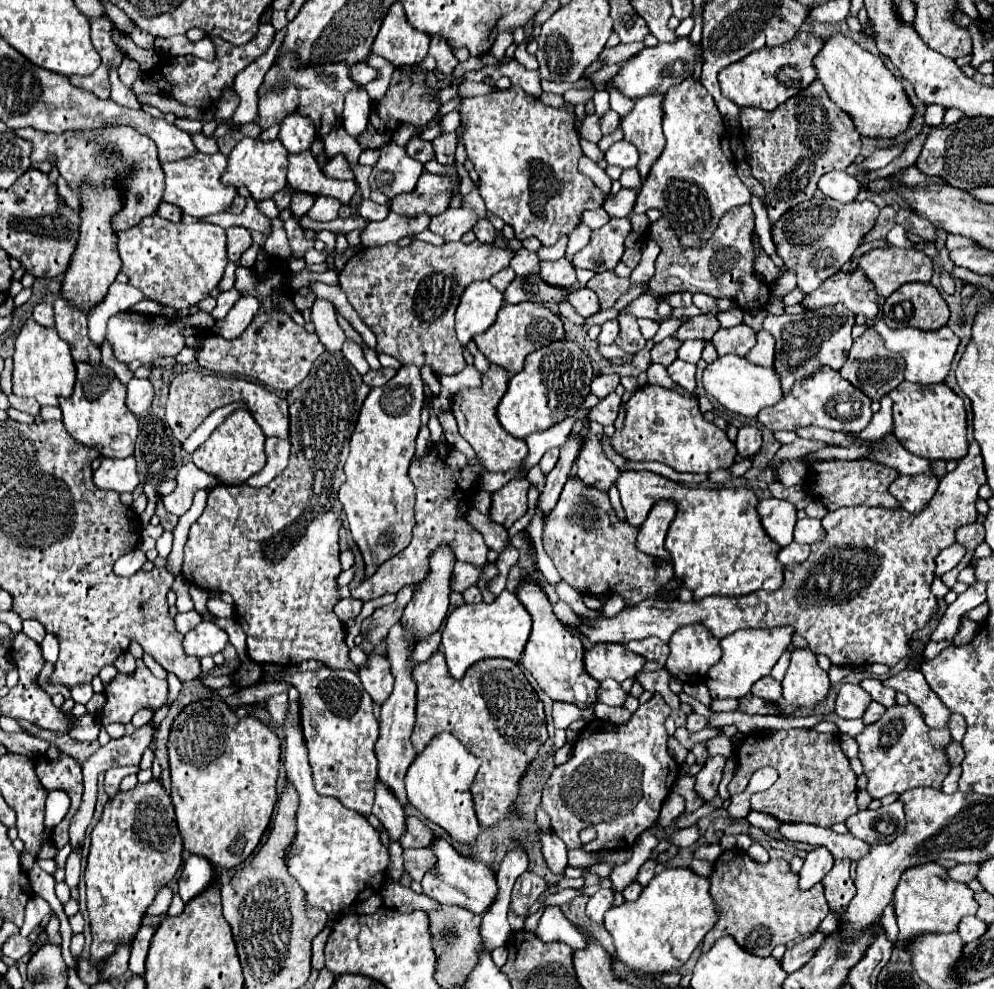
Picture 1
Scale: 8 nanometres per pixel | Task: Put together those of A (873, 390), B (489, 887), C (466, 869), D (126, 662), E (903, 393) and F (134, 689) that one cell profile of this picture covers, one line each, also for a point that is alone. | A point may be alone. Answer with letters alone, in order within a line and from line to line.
A
B C
D
E
F

